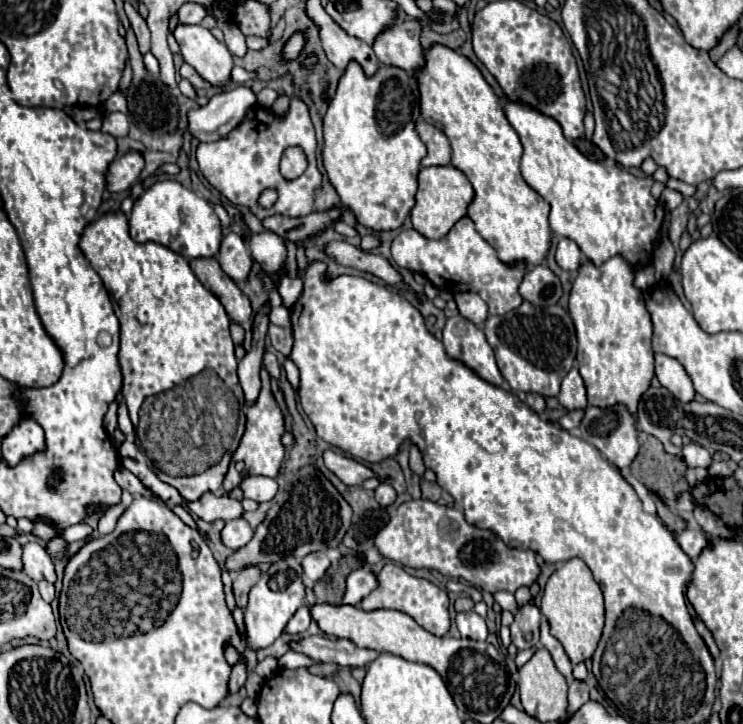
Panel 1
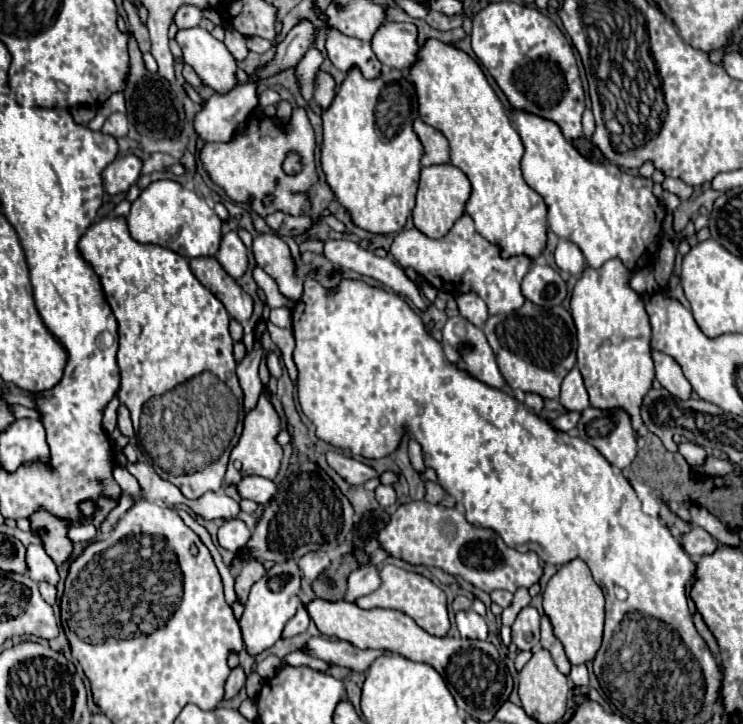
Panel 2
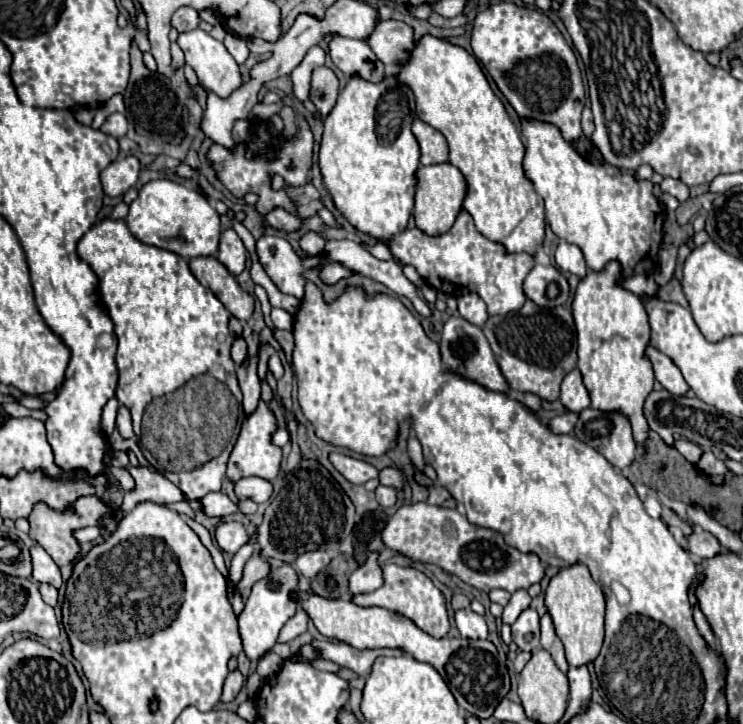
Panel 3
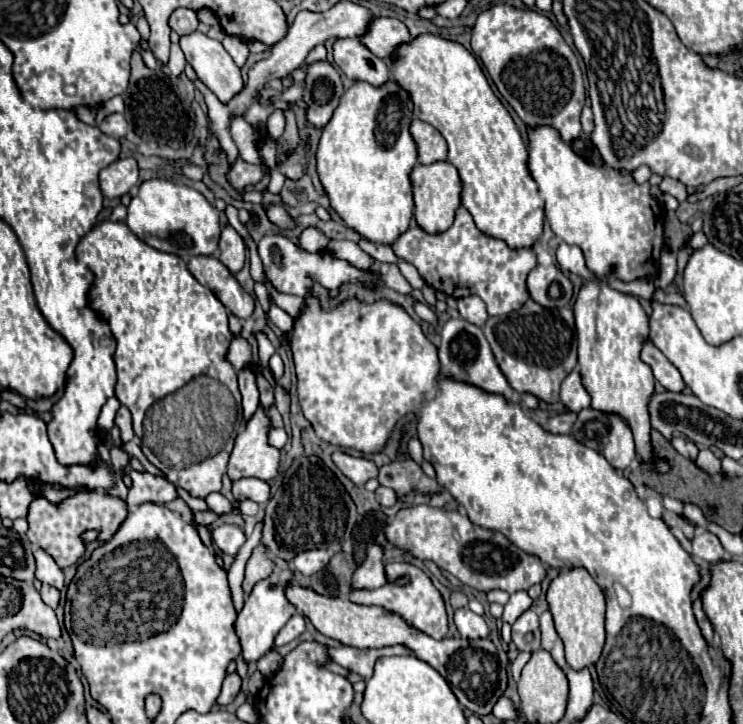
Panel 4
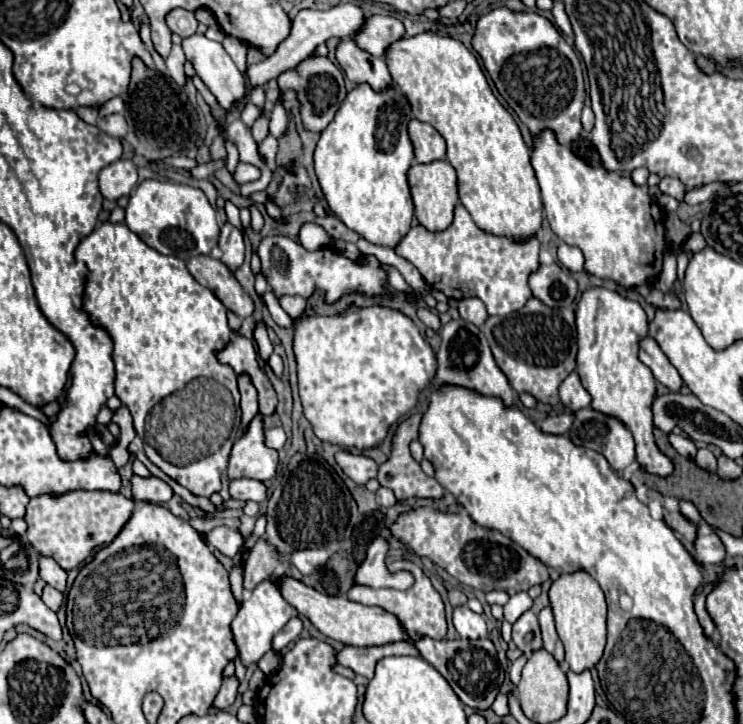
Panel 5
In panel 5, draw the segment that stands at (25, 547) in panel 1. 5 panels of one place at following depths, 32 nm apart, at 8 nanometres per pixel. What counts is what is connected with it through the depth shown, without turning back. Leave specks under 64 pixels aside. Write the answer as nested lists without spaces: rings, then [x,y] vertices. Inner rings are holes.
[[[38,554],[38,562],[40,562],[40,580],[44,580],[46,584],[54,586],[56,590],[64,592],[66,590],[66,572],[48,556]]]

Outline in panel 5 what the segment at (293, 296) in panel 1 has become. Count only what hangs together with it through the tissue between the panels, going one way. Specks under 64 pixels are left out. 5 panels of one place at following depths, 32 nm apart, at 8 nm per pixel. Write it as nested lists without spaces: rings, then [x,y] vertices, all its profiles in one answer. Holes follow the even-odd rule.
[[[266,236],[258,246],[258,256],[262,260],[262,274],[268,280],[268,286],[274,290],[276,296],[302,296],[310,298],[314,286],[326,292],[326,302],[336,302],[342,294],[350,290],[364,292],[368,296],[382,294],[388,288],[386,272],[382,270],[380,262],[374,256],[366,256],[366,264],[356,264],[340,254],[336,254],[330,246],[324,246],[316,252],[308,252],[294,240],[286,236]]]

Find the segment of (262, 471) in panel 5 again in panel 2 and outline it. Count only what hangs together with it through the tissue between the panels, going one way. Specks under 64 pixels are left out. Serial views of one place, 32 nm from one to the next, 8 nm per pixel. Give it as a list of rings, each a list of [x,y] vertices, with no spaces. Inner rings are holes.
[[[260,394],[260,400],[258,400],[256,408],[248,410],[248,414],[246,414],[244,432],[242,432],[242,438],[240,438],[238,446],[230,454],[228,472],[226,472],[224,482],[228,486],[236,486],[240,482],[240,478],[252,476],[252,474],[266,476],[266,478],[276,478],[276,474],[280,470],[280,462],[282,462],[282,446],[276,440],[278,434],[280,434],[280,416],[278,416],[276,408],[272,406],[270,398],[266,394]]]

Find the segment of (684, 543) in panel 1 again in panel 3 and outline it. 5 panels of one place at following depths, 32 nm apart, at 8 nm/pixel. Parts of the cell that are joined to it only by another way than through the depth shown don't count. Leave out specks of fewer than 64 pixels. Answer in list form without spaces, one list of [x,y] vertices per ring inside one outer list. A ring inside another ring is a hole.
[[[694,526],[694,532],[688,536],[688,552],[698,558],[712,558],[722,552],[720,542],[700,526]]]

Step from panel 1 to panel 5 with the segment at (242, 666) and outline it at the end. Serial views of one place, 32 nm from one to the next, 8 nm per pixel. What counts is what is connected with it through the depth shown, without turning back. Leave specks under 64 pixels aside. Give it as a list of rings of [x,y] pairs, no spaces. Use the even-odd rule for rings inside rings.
[[[236,676],[224,678],[222,688],[220,688],[220,692],[218,692],[216,700],[214,700],[214,706],[216,706],[216,708],[228,708],[228,706],[234,702],[236,694],[238,694],[238,684],[240,684],[240,682],[238,682]]]

